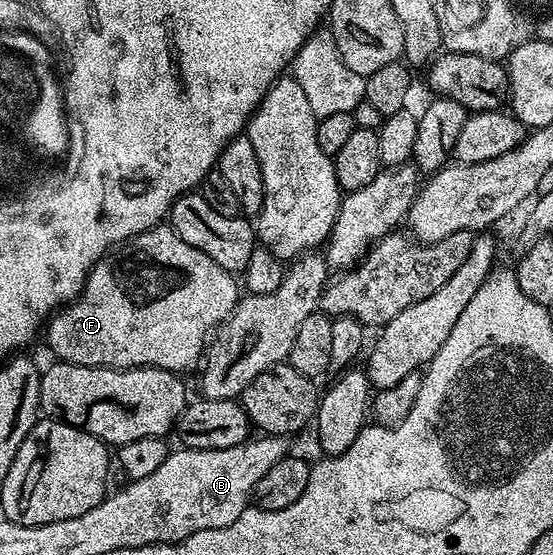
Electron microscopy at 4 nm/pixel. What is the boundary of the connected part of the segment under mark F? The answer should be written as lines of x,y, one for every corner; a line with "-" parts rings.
169,224
154,225
148,231
136,235
128,241
123,241
121,245
107,253
106,256
101,257
92,266
89,275
86,276
82,292
69,305
53,314
50,320
46,322
44,338
46,337
47,343
50,344
51,351
58,353
54,355
73,365
91,365
103,369
167,369
169,373
181,374
182,369
190,369
194,364
195,368
199,364
208,334
217,330
218,326
230,316
235,305
238,304
240,285
239,282
237,285
234,281
237,281
235,274
230,273
224,267
220,267
220,263
212,263
212,259
208,259
208,255
204,255
204,251
196,251
196,247
188,247
188,243
184,243
184,239
180,239
180,235
176,235
176,231
170,228

